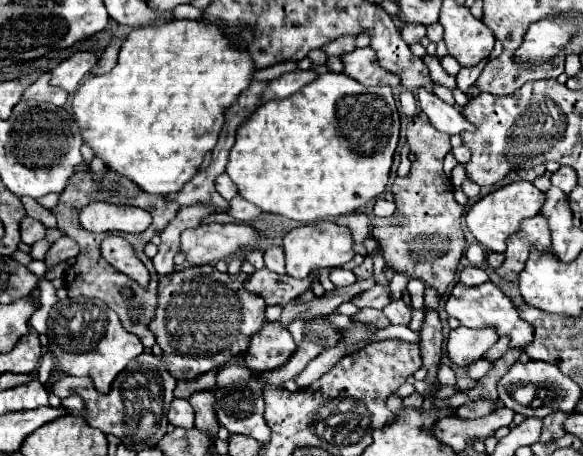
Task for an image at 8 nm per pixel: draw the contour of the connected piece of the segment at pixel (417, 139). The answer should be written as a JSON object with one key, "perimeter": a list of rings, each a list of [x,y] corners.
{"perimeter":[[[418,111],[408,123],[406,139],[410,151],[416,155],[416,161],[412,163],[408,177],[396,177],[392,183],[395,213],[386,219],[374,217],[370,233],[382,247],[386,265],[394,273],[402,273],[408,279],[418,279],[424,283],[424,287],[436,289],[438,297],[444,297],[466,251],[466,239],[462,233],[464,207],[454,201],[454,187],[450,177],[442,171],[442,161],[452,149],[450,137],[432,127],[428,117]]]}

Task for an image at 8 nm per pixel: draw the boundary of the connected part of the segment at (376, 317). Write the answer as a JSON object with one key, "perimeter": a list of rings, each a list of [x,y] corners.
{"perimeter":[[[360,309],[356,315],[352,315],[352,323],[366,323],[366,325],[374,325],[374,327],[388,327],[390,325],[386,315],[378,309]]]}

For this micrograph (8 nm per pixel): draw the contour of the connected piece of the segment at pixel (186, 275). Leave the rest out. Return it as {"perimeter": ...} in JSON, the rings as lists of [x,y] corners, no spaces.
{"perimeter":[[[212,265],[190,267],[158,277],[158,307],[150,331],[156,335],[164,367],[172,377],[196,379],[248,349],[250,339],[266,323],[266,303],[260,295],[244,287],[246,281],[248,275],[244,271],[230,275],[220,273]]]}

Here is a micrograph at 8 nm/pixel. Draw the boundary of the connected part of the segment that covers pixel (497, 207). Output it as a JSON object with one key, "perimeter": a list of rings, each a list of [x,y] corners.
{"perimeter":[[[516,181],[516,183],[510,183],[490,195],[482,197],[480,201],[476,201],[466,215],[466,225],[468,225],[470,233],[476,237],[476,241],[480,245],[484,245],[488,251],[504,253],[506,239],[520,231],[520,221],[540,213],[542,205],[544,205],[542,191],[538,191],[530,181]]]}

